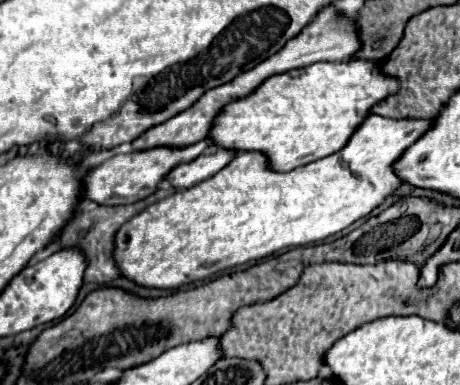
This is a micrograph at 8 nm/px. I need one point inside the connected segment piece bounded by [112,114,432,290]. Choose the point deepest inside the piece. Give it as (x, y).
(246, 212)

